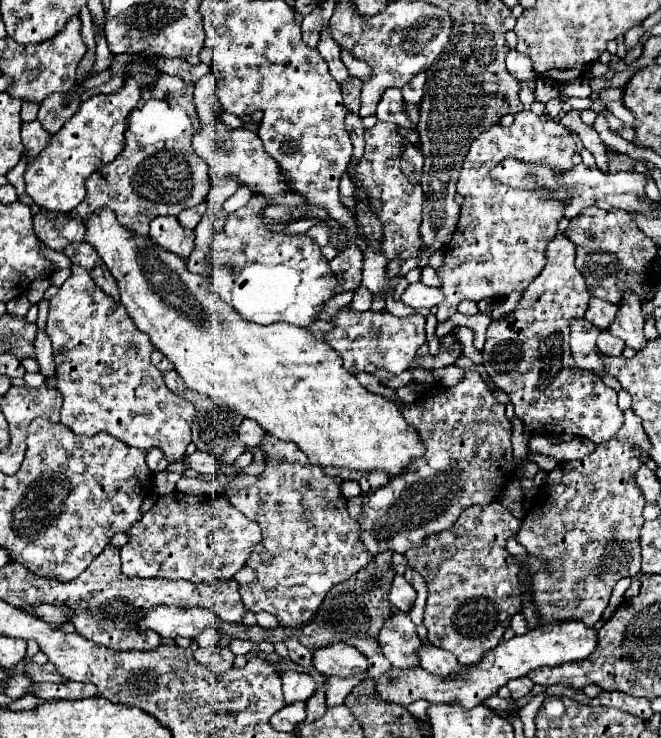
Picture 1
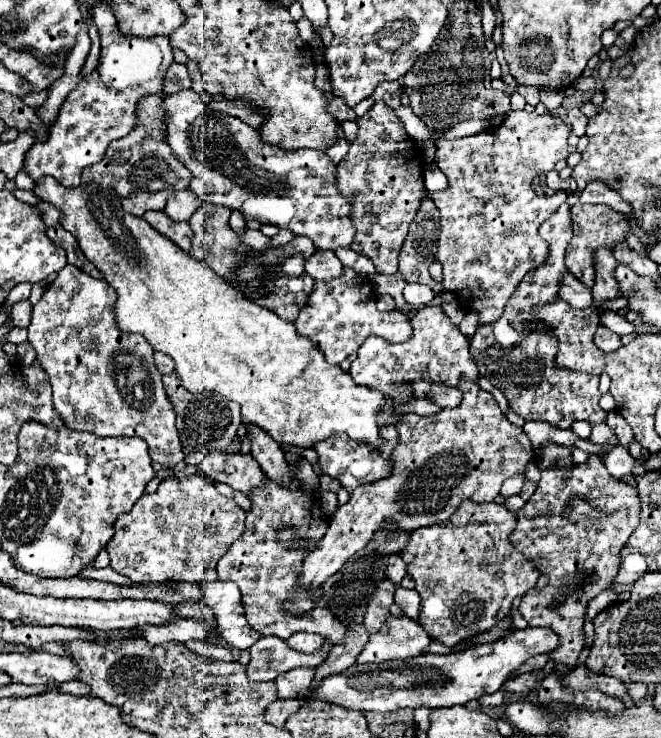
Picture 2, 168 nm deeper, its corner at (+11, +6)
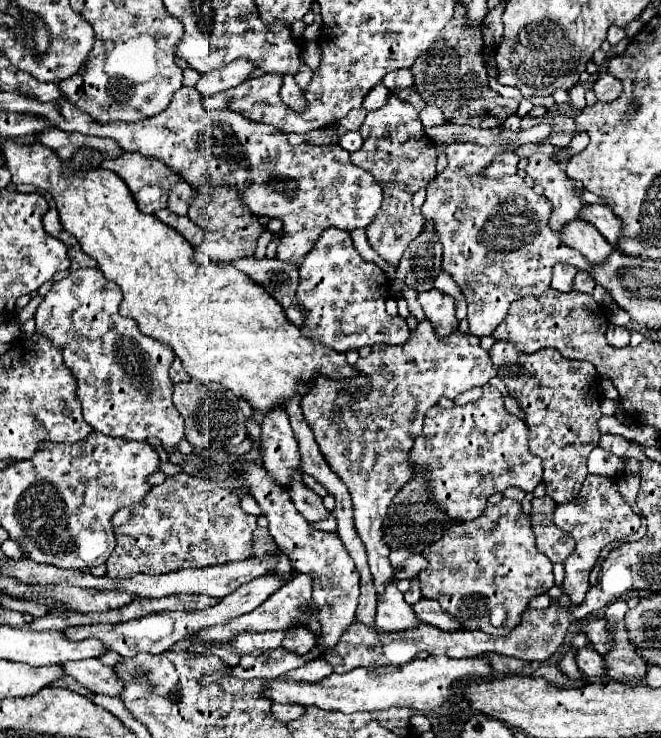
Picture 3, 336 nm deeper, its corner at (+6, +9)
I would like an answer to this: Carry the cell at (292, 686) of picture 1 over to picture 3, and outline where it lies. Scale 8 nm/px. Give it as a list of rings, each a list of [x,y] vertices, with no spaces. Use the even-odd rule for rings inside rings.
[[[317,658],[317,660],[307,662],[301,668],[289,670],[287,676],[291,680],[297,680],[297,682],[317,682],[317,680],[323,680],[325,676],[329,676],[331,672],[333,672],[333,668],[323,658]]]

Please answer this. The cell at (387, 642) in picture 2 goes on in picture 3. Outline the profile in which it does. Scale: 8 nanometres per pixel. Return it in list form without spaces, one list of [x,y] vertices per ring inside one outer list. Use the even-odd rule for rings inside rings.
[[[389,584],[389,590],[385,590],[385,594],[377,600],[377,632],[403,632],[415,630],[417,626],[419,618],[413,608],[403,600],[403,594],[395,588],[395,584]]]

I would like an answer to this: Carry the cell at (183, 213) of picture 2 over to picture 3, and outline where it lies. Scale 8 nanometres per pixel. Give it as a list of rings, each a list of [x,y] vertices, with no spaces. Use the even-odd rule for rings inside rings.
[[[179,180],[171,190],[169,190],[169,210],[179,214],[179,216],[185,216],[187,210],[189,210],[189,204],[195,196],[195,190],[185,182],[185,180]]]

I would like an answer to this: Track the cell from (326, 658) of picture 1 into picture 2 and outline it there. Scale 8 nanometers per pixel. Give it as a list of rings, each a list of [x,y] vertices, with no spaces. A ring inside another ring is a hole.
[[[298,631],[298,633],[292,633],[292,637],[288,637],[288,647],[300,651],[300,653],[314,653],[322,647],[324,643],[324,637],[316,635],[316,633],[306,633],[306,631]]]

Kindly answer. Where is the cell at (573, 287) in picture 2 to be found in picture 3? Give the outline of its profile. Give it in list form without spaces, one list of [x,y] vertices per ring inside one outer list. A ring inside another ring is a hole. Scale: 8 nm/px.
[[[557,264],[557,266],[553,266],[551,288],[559,290],[559,292],[573,290],[573,278],[575,278],[575,274],[577,274],[575,266],[569,266],[569,264]]]

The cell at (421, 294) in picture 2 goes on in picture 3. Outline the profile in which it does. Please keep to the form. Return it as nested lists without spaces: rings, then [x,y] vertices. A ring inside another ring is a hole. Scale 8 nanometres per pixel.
[[[427,290],[419,292],[419,304],[423,306],[425,316],[437,326],[439,334],[449,334],[449,330],[457,328],[457,318],[455,318],[455,300],[441,292],[441,290]]]

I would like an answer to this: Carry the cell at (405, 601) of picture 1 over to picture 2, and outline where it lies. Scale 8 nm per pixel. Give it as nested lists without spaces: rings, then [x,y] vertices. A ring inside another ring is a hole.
[[[398,587],[396,589],[396,595],[394,595],[394,601],[402,607],[402,611],[416,621],[416,617],[420,615],[420,595],[414,591],[414,589],[404,589],[404,587]]]

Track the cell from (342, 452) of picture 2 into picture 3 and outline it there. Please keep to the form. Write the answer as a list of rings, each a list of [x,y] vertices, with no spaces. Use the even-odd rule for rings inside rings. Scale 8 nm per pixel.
[[[429,318],[419,320],[417,328],[413,330],[411,338],[405,344],[401,344],[401,346],[389,346],[389,344],[373,346],[371,354],[367,358],[359,358],[355,362],[355,368],[361,370],[363,374],[367,374],[371,380],[371,394],[367,400],[361,400],[355,406],[347,406],[345,410],[333,410],[333,394],[337,394],[337,390],[345,384],[337,384],[335,380],[321,376],[321,378],[317,378],[317,390],[313,390],[313,394],[309,394],[309,398],[305,398],[305,402],[301,402],[301,408],[303,408],[303,418],[309,424],[309,428],[313,430],[315,440],[319,444],[327,464],[349,488],[349,494],[353,498],[355,528],[367,548],[369,568],[371,568],[371,574],[375,580],[375,590],[381,596],[385,592],[387,584],[391,584],[395,580],[393,566],[389,564],[391,550],[383,542],[381,526],[383,526],[383,518],[387,514],[387,506],[391,504],[393,496],[413,476],[413,468],[409,466],[407,456],[409,456],[409,450],[413,448],[415,438],[421,434],[425,412],[431,406],[435,406],[441,396],[455,400],[455,396],[459,396],[465,390],[471,390],[475,386],[485,386],[497,372],[493,372],[491,358],[481,348],[477,336],[453,330],[451,334],[439,338],[439,334]]]

